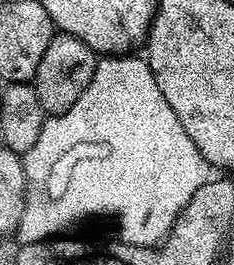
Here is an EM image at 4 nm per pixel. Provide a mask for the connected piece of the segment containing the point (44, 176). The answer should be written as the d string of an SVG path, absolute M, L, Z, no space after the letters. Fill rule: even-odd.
M136 54L104 56L97 59L96 73L90 86L86 86L86 90L82 90L82 98L78 98L78 102L74 102L74 106L70 106L70 110L66 110L62 115L48 116L45 119L42 134L38 134L38 142L34 142L34 146L30 146L30 150L23 153L22 159L28 189L24 195L24 209L16 231L20 244L38 244L63 237L65 234L71 233L68 232L71 228L76 228L79 224L86 223L87 220L113 220L116 223L117 234L115 235L121 241L127 244L159 245L169 237L175 220L194 197L192 188L198 190L196 184L202 186L200 180L206 183L210 179L208 161L202 158L198 146L194 146L194 142L190 142L190 134L186 134L182 122L178 122L178 114L174 114L174 110L170 110L170 102L166 102L166 98L162 98L162 90L158 90L158 82L154 82L154 74L150 70L147 59L140 57L139 60Z

